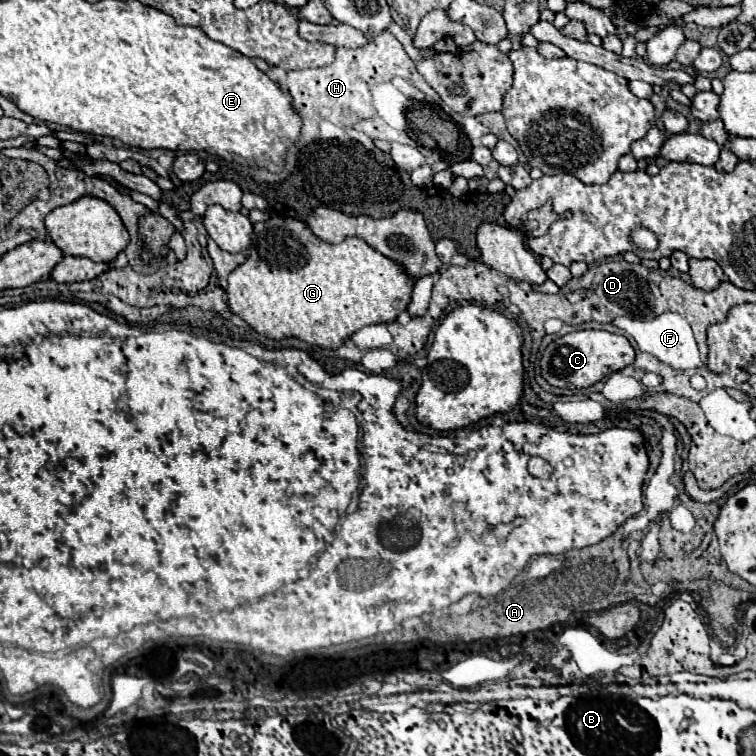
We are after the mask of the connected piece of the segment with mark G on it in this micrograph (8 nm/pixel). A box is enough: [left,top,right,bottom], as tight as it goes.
[226,217,414,349]

